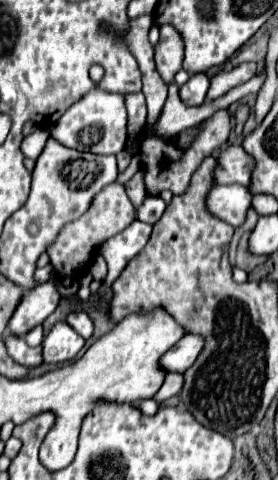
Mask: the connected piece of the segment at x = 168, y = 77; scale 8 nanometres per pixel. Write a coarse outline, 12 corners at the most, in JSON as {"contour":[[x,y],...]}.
{"contour":[[170,24],[160,26],[156,70],[166,84],[182,70],[184,40]]}

